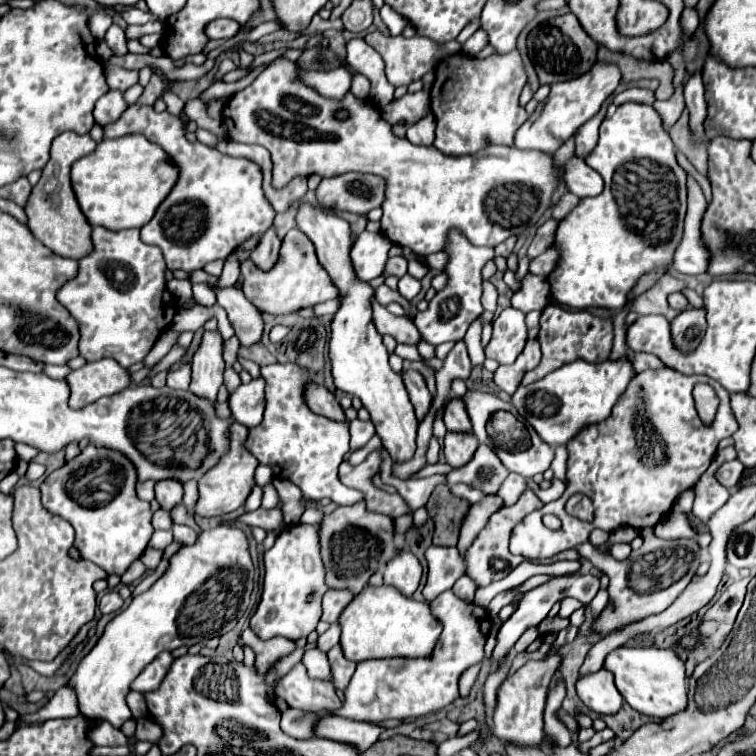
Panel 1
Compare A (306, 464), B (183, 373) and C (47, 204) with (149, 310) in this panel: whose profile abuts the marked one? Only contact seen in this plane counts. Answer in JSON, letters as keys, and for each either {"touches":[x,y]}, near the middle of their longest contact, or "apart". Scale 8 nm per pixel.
{"A":"apart","B":"apart","C":{"touches":[93,246]}}

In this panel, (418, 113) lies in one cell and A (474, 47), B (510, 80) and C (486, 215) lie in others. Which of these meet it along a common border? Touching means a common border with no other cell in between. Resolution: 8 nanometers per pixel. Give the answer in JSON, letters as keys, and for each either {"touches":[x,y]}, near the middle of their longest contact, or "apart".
{"A":"apart","B":{"touches":[429,103]},"C":{"touches":[384,118]}}

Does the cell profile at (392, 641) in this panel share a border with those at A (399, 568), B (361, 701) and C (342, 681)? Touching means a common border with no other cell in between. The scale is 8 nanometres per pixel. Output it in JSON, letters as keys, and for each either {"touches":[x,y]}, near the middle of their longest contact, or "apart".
{"A":{"touches":[397,590]},"B":{"touches":[414,658]},"C":{"touches":[343,653]}}

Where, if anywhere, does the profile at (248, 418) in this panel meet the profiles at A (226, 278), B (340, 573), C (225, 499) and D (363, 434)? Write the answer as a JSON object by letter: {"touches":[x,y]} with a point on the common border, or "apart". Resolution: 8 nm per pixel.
{"A":"apart","B":"apart","C":{"touches":[242,424]},"D":"apart"}

